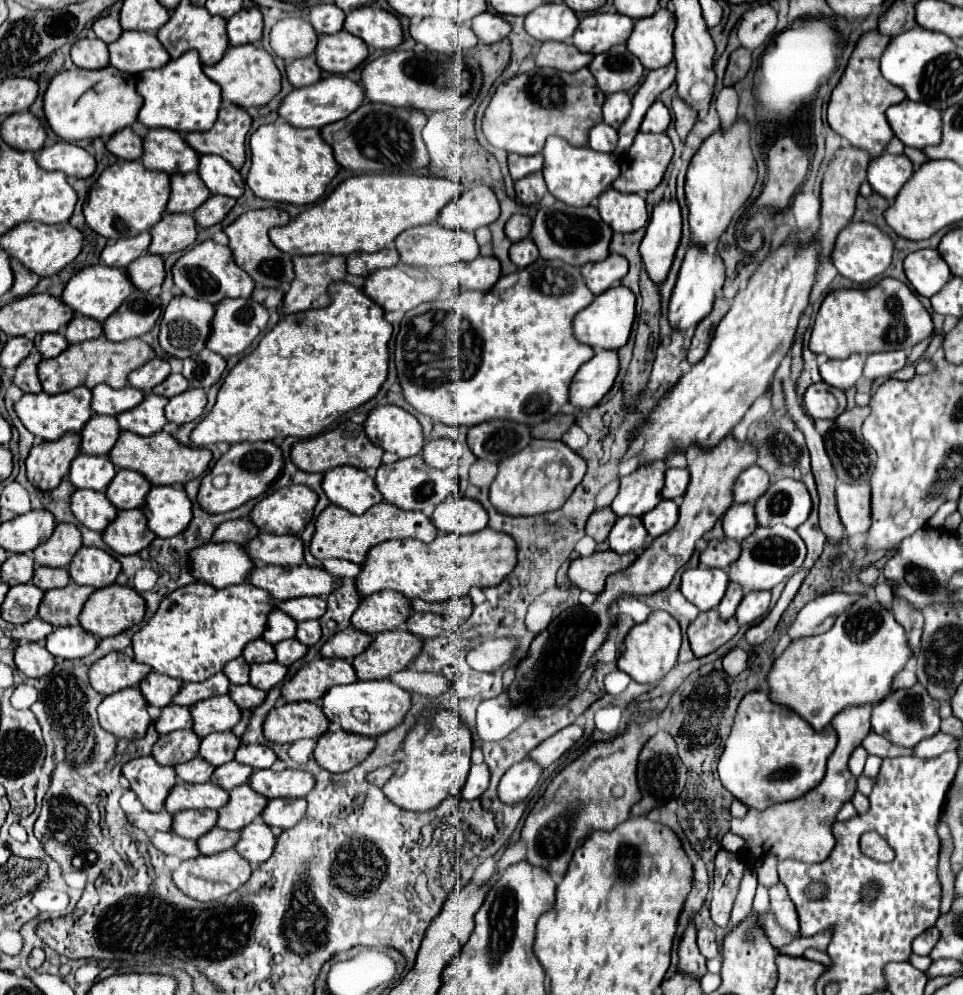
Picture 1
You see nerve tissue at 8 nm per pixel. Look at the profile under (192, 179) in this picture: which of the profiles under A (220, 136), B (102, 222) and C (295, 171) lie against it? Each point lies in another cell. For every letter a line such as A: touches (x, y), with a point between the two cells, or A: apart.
A: apart
B: touches (170, 192)
C: apart

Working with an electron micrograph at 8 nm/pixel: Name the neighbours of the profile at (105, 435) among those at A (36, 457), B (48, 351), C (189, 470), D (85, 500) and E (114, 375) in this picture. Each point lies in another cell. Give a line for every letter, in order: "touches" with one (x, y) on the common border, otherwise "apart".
A: touches (80, 442)
B: apart
C: touches (114, 443)
D: apart
E: apart

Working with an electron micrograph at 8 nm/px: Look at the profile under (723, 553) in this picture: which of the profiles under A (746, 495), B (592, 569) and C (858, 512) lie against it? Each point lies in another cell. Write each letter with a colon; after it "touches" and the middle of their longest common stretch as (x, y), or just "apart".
A: apart
B: apart
C: apart

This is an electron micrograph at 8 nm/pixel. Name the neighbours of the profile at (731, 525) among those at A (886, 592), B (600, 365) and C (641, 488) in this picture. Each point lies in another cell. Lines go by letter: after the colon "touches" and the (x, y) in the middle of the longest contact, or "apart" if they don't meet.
A: apart
B: apart
C: apart

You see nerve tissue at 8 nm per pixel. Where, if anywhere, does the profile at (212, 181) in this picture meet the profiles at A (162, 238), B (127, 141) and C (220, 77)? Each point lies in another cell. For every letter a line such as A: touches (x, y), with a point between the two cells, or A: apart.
A: apart
B: apart
C: apart

